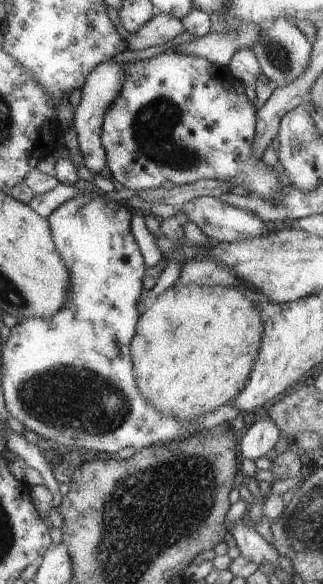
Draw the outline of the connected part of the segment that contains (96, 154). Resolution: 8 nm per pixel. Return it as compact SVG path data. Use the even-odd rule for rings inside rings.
M103 62L86 77L86 82L82 87L82 98L74 111L73 126L77 134L78 146L82 153L84 165L95 174L99 174L105 167L106 155L100 138L101 128L103 125L104 115L107 107L119 95L123 82L126 81L126 65L130 63L112 63Z

